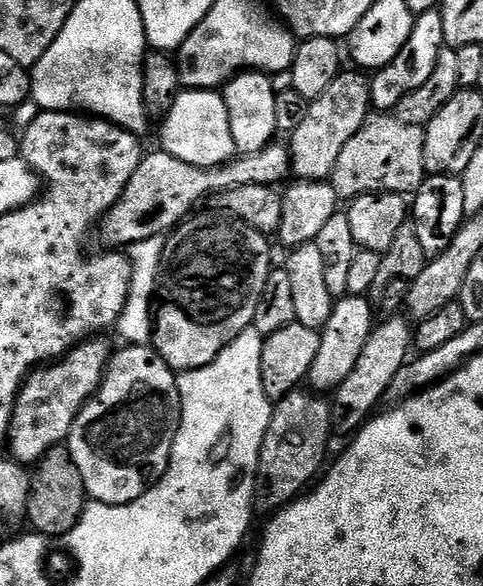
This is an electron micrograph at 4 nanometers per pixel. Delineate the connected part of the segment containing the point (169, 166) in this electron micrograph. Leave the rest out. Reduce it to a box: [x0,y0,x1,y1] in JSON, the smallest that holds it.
[100,141,291,249]

